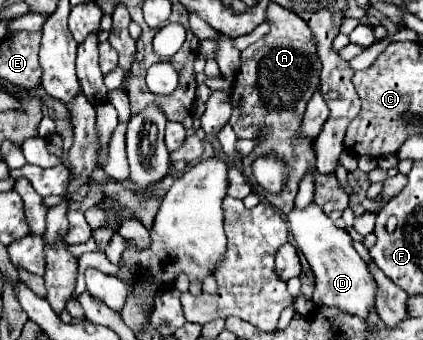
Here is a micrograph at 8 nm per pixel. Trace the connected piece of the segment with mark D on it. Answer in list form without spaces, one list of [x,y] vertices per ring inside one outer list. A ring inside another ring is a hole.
[[[310,202],[306,208],[292,208],[292,212],[286,216],[290,224],[290,232],[298,244],[298,248],[304,252],[312,272],[314,272],[314,296],[312,302],[316,306],[338,306],[346,312],[352,312],[354,316],[368,316],[368,310],[374,306],[376,296],[376,282],[366,266],[366,262],[358,256],[358,252],[352,248],[352,238],[346,230],[340,230],[334,226],[334,222],[318,208],[316,202]]]

